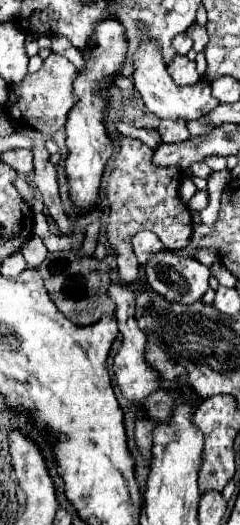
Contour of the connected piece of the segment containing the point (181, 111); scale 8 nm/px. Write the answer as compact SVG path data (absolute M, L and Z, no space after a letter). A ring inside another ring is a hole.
M147 41L141 43L137 53L135 53L135 73L133 73L133 83L135 89L141 93L145 107L155 113L159 119L181 119L181 121L193 121L199 119L203 115L207 115L209 111L213 111L219 101L211 95L211 87L205 85L203 81L199 81L193 87L181 87L175 85L173 79L169 77L165 63L161 61L161 55L157 53L157 43L155 41Z

